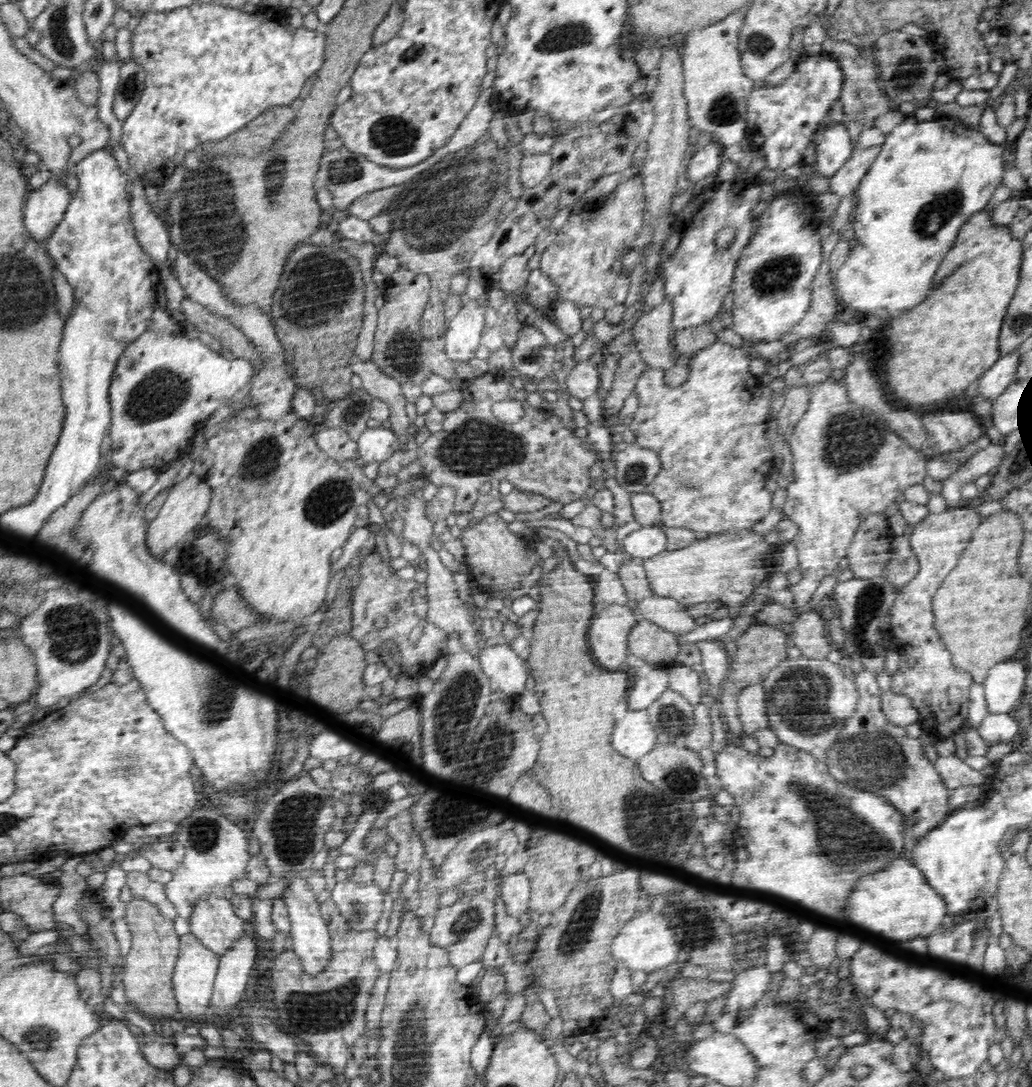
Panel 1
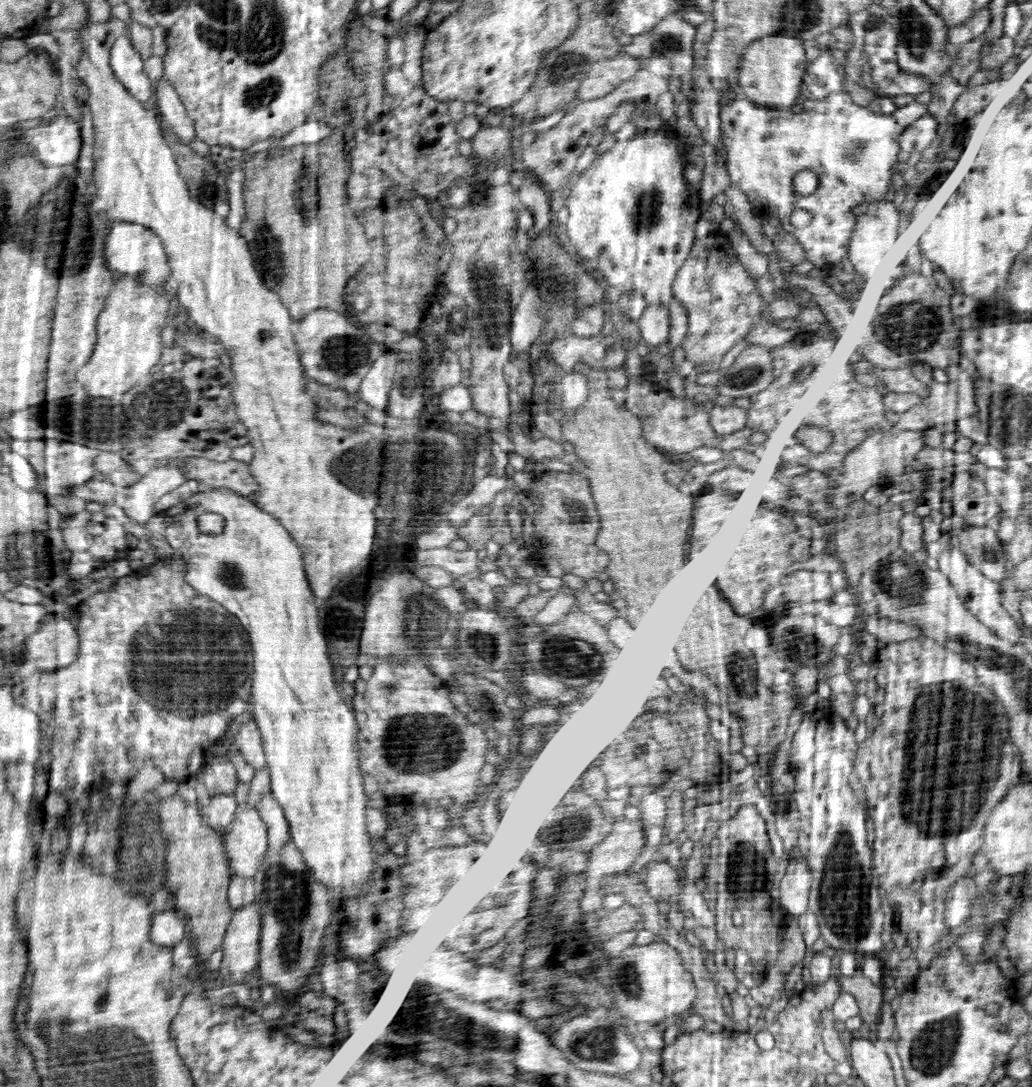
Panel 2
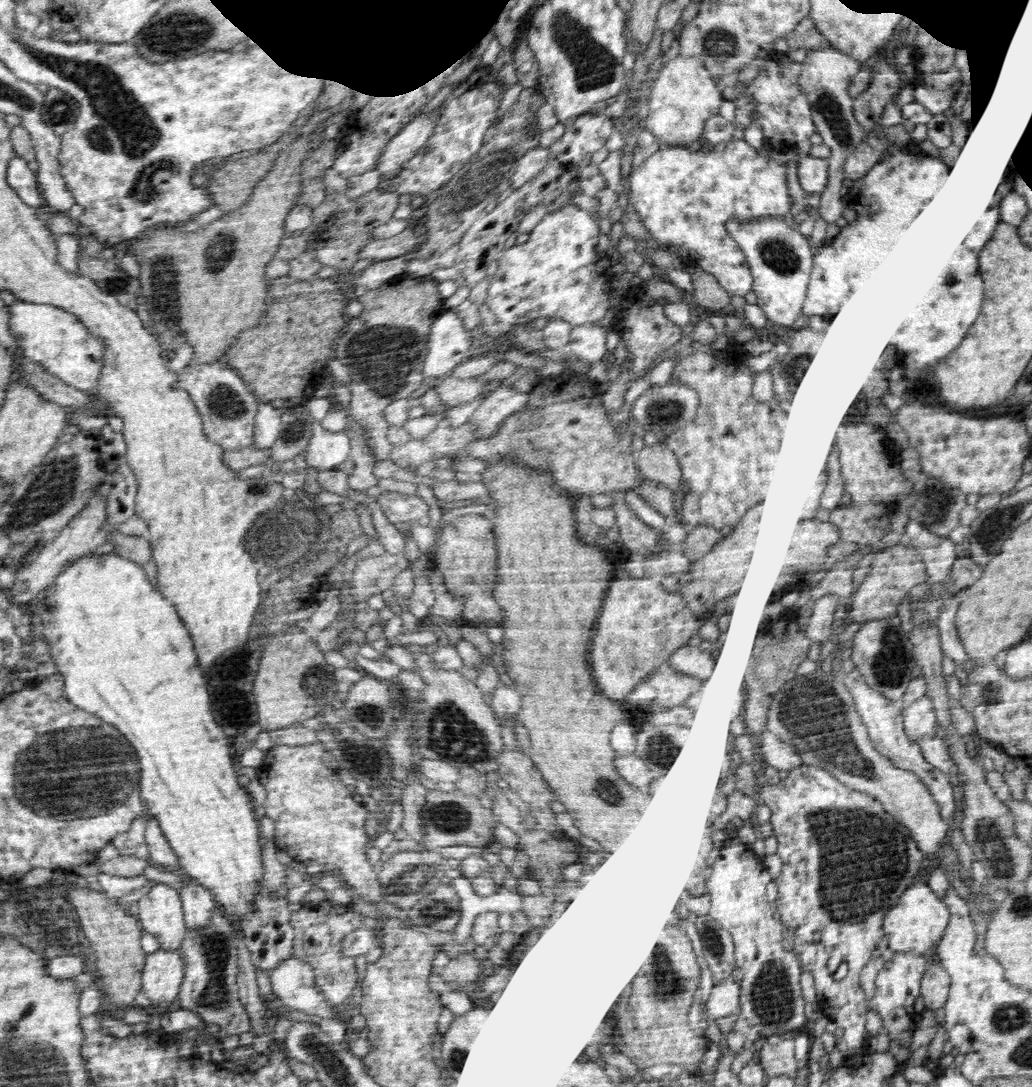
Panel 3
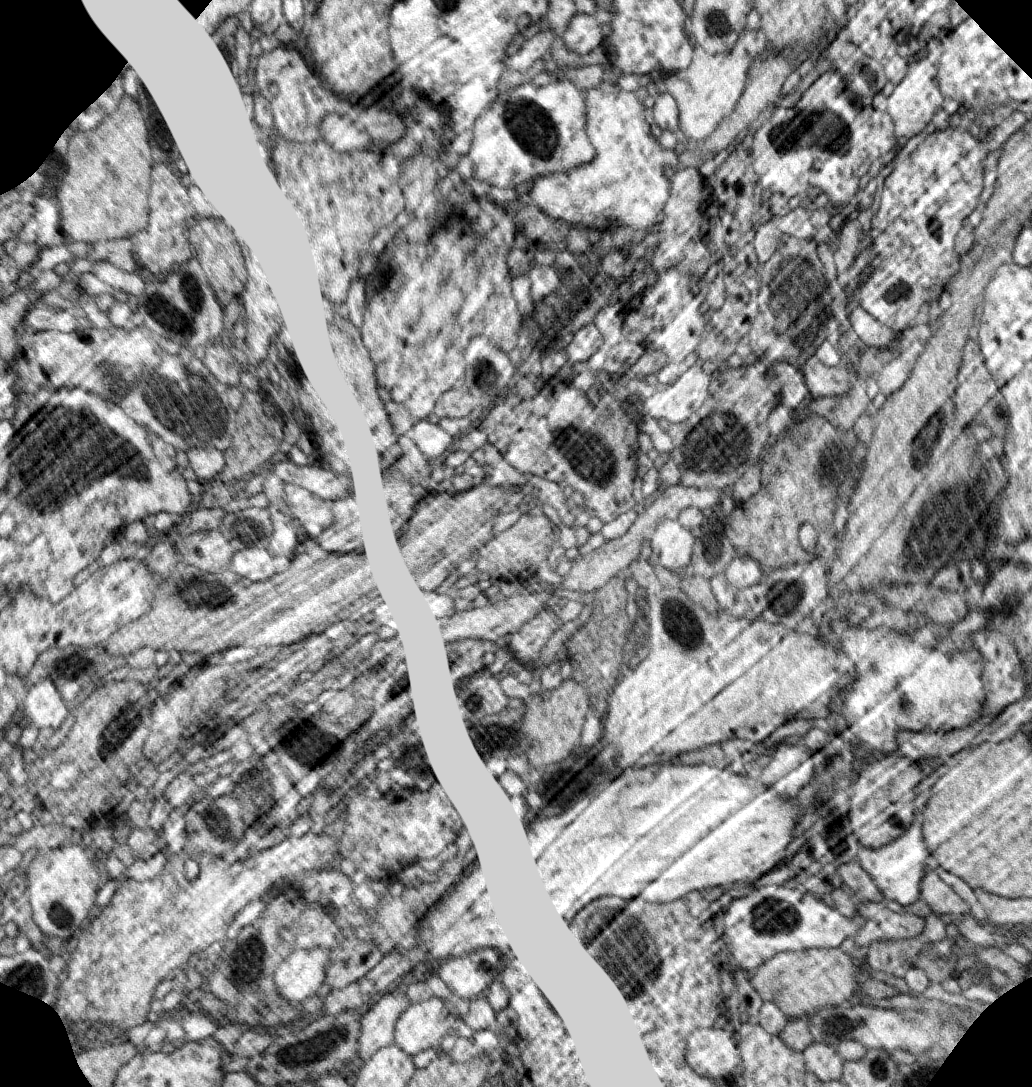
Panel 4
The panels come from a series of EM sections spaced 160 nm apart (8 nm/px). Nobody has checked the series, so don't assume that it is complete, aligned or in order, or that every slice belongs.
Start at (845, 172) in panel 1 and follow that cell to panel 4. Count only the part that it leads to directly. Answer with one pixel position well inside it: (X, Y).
(562, 10)

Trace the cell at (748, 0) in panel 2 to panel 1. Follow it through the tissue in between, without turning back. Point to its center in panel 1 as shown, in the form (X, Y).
(762, 43)

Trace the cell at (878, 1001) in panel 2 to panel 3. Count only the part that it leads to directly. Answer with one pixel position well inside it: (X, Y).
(781, 1059)

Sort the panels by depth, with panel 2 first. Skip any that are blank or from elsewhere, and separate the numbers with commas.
2, 3, 4, 1

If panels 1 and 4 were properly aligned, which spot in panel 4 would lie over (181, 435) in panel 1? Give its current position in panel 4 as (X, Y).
(850, 695)

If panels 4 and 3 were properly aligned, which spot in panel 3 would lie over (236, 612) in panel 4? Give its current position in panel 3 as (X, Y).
(595, 798)

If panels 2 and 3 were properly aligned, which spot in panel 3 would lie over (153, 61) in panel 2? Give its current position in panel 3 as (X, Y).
(40, 166)

